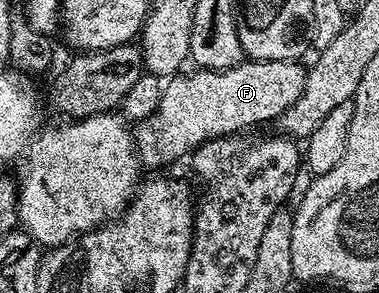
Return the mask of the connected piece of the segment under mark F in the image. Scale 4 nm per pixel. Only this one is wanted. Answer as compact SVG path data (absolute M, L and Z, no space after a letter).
M269 59L240 60L228 69L201 69L176 75L162 86L160 103L151 117L138 122L134 130L135 148L144 166L159 169L195 152L204 141L239 135L250 125L274 122L305 91L307 69L299 61Z

